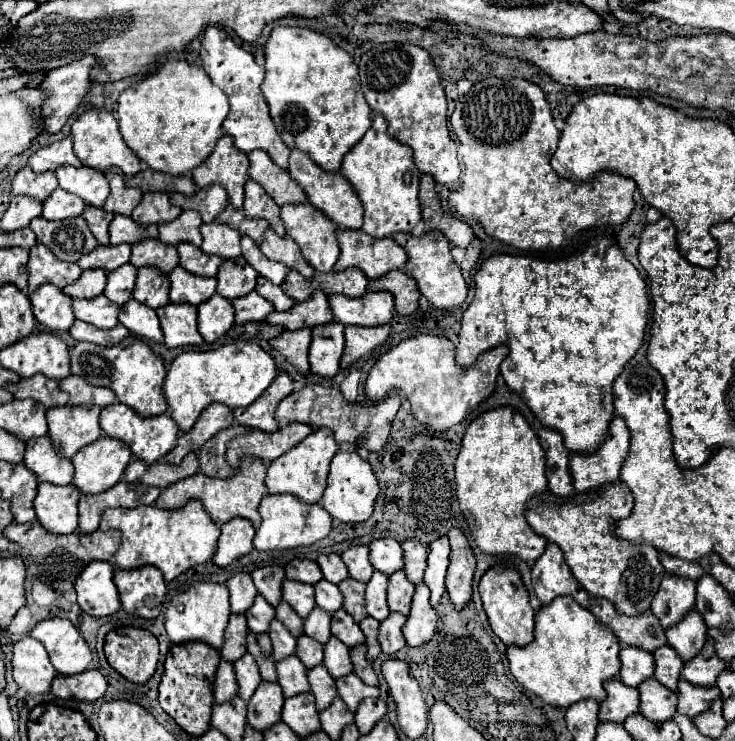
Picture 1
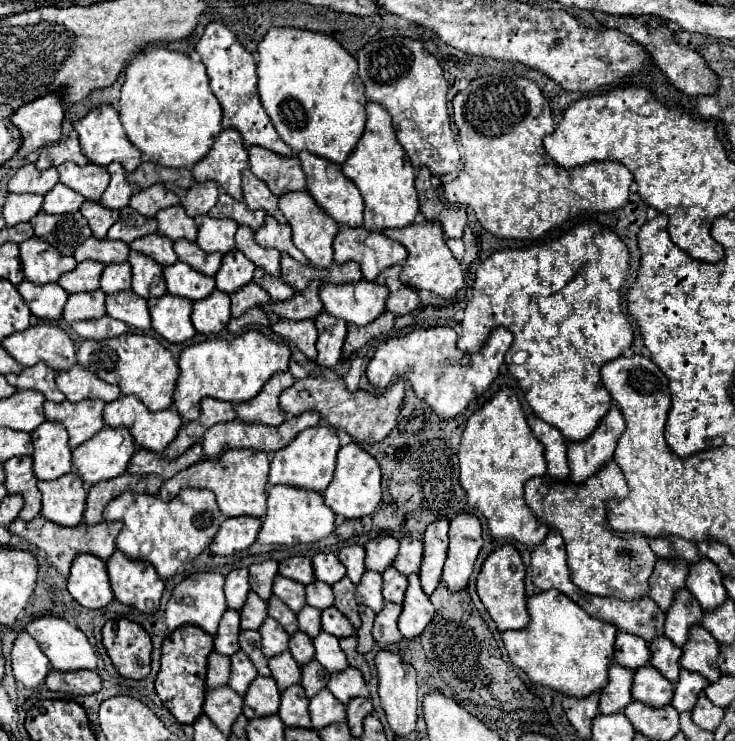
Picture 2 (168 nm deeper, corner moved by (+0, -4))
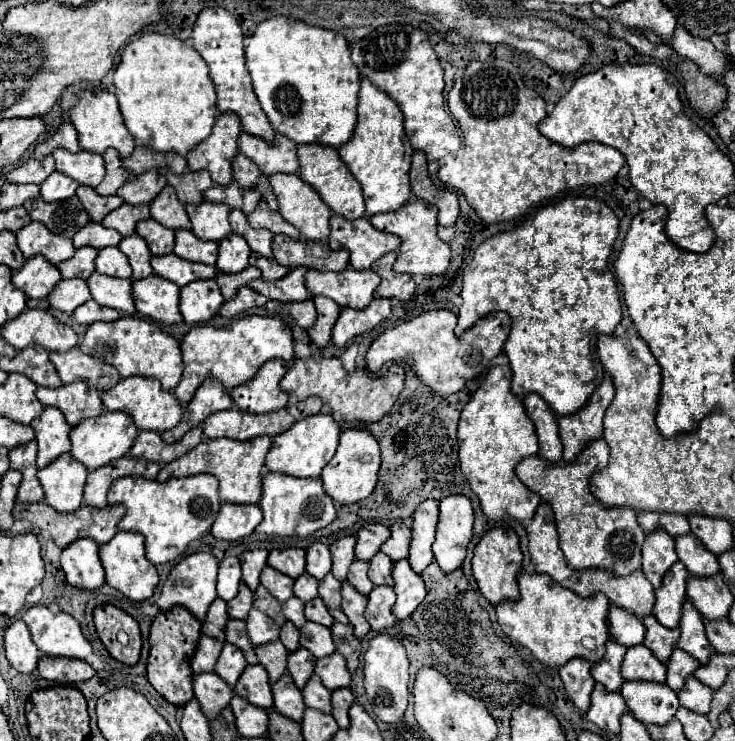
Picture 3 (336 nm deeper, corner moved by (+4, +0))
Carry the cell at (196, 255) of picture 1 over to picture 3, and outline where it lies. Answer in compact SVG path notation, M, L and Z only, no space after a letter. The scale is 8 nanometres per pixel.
M176 230L176 246L174 254L190 260L190 262L202 262L202 264L216 264L218 244L196 238L190 230Z

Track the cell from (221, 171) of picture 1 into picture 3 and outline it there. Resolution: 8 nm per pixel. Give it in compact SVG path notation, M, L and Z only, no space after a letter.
M234 112L220 114L212 134L192 148L186 156L188 168L208 170L214 184L228 186L232 182L232 158L240 152L238 150L238 136L242 134L240 118Z

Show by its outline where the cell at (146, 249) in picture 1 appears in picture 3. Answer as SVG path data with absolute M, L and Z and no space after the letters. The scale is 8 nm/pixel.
M144 220L136 226L136 234L142 236L152 252L152 256L164 256L174 250L174 230L164 228L156 220Z

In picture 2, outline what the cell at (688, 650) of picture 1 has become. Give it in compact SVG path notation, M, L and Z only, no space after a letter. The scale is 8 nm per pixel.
M680 588L674 594L674 602L672 602L670 610L666 612L664 634L676 646L682 648L688 640L690 626L700 624L700 620L702 620L702 608L700 608L698 600L686 588Z

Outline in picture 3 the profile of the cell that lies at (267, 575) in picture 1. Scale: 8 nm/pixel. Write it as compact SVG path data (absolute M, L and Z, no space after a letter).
M250 550L240 556L242 560L242 580L248 584L250 590L256 590L260 586L260 572L266 566L268 550Z

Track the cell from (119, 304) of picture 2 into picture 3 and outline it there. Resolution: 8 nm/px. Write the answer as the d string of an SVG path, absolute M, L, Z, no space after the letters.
M94 272L88 278L88 288L92 298L100 302L100 306L114 308L122 314L136 314L134 296L132 296L132 280L112 278L112 276Z

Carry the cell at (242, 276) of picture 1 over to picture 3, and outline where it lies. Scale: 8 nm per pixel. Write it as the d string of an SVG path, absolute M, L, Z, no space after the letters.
M230 234L224 240L220 240L216 270L222 274L242 272L248 266L248 256L250 256L250 248L246 240L238 234Z

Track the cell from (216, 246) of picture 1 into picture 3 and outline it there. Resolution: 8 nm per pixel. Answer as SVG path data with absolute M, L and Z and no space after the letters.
M202 202L198 206L194 206L190 212L190 222L192 222L192 232L202 238L202 240L212 240L212 242L220 242L224 240L224 236L232 234L228 216L230 216L230 208L228 204L214 204L214 202Z

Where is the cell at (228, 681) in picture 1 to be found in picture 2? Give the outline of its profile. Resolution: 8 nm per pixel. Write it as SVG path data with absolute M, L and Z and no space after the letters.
M212 652L208 656L208 668L206 668L206 686L216 688L228 684L228 672L230 672L230 658L222 656L218 652Z

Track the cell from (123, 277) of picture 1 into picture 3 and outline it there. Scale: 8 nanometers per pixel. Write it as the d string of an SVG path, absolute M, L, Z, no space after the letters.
M102 248L96 258L96 272L114 278L130 278L132 268L128 264L128 258L118 248Z

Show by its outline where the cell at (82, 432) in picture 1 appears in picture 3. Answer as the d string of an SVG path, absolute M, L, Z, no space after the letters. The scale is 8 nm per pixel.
M84 382L66 384L60 388L38 388L38 400L42 406L54 406L62 410L66 422L74 428L86 418L94 418L102 414L102 400L96 388L88 388Z

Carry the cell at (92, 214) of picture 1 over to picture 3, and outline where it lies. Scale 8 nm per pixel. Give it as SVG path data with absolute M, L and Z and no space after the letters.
M78 186L76 196L80 198L80 202L86 208L92 222L102 222L104 216L108 216L112 210L116 210L124 204L124 200L120 200L120 196L100 196L100 194L96 194L96 190L92 190L88 186Z

